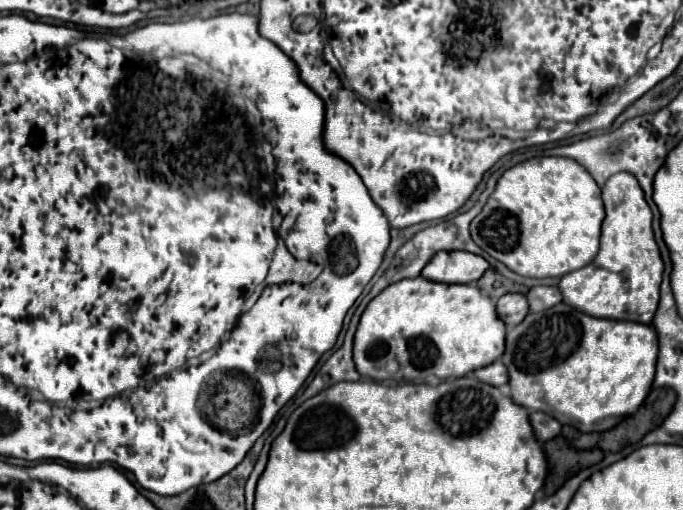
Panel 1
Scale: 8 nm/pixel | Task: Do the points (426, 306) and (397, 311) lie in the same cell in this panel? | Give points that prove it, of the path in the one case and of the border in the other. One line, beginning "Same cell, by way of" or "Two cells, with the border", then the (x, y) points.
Same cell, by way of (411, 313)

